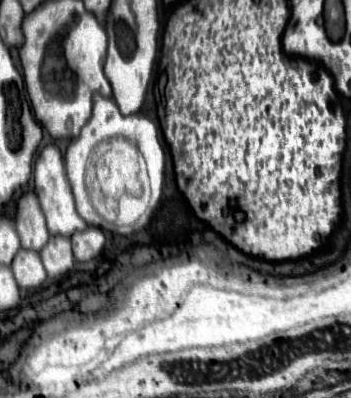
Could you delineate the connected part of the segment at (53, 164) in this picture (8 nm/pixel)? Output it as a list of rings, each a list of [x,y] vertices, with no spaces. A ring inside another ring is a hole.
[[[47,144],[37,160],[35,160],[35,168],[33,168],[33,180],[35,180],[35,194],[39,198],[39,204],[41,204],[41,210],[47,218],[47,228],[49,228],[49,234],[61,234],[61,236],[71,236],[73,232],[81,230],[81,228],[87,228],[85,220],[77,214],[75,210],[75,202],[73,202],[73,192],[71,192],[71,186],[67,182],[67,176],[65,176],[65,166],[63,166],[63,156],[61,156],[61,150],[55,146],[55,144]]]

